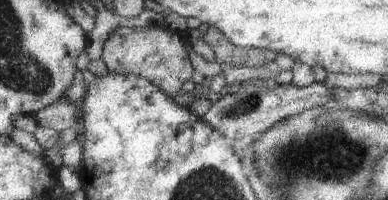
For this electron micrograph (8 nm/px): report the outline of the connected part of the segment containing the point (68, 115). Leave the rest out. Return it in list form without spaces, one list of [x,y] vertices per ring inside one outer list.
[[[64,97],[59,102],[40,110],[33,118],[39,127],[53,128],[57,132],[63,132],[67,128],[74,128],[79,120],[79,114],[77,114],[77,105]]]

